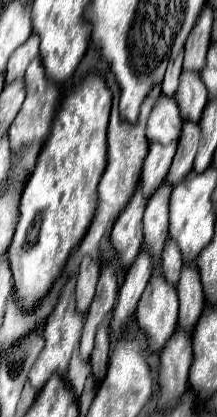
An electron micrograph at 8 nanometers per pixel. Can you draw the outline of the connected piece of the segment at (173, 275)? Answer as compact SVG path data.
M173 239L167 241L167 247L163 249L163 275L169 283L179 283L179 275L183 269L183 255Z

